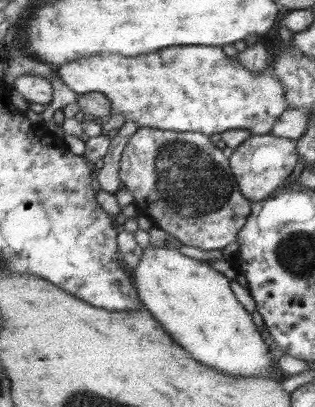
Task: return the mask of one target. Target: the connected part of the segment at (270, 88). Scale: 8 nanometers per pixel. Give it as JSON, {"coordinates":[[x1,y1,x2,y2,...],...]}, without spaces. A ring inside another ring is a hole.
{"coordinates":[[172,46,134,57,99,53,59,65,56,73,59,80,74,93,102,93,109,101,112,114,122,115,126,123,136,123,138,128,200,132,204,135,243,129,251,135,264,135,269,133,272,123,286,109,283,87,279,81,273,80,271,60,262,73,248,73,235,56,225,56,221,47]]}

